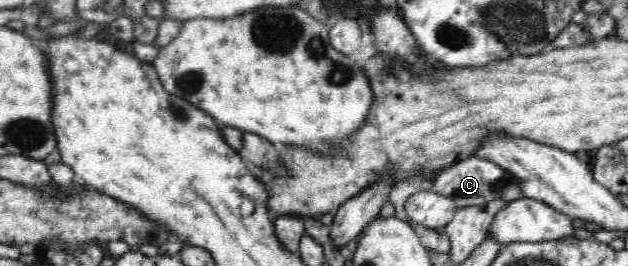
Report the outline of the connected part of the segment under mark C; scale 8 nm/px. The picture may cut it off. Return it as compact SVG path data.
M475 158L464 160L454 167L447 168L435 179L434 184L423 188L435 190L436 194L443 194L456 203L457 208L476 207L494 201L516 201L525 197L525 190L521 178L516 177L511 170L506 170L491 158Z

